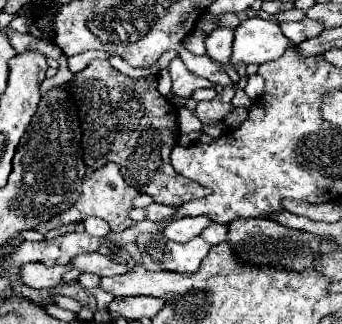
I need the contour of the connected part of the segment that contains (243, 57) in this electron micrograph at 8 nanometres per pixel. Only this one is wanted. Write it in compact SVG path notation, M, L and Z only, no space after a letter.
M252 17L242 21L234 33L230 65L234 69L250 63L260 65L282 57L290 45L292 43L284 37L278 23Z

